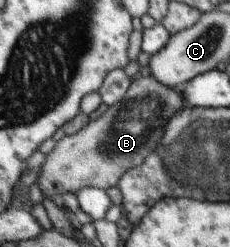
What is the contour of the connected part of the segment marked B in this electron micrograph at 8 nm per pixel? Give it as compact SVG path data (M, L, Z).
M151 73L132 77L121 101L81 131L64 136L46 155L41 174L36 178L44 197L75 194L83 188L117 189L125 173L144 163L165 141L167 123L175 112L185 107L178 89L161 85Z

